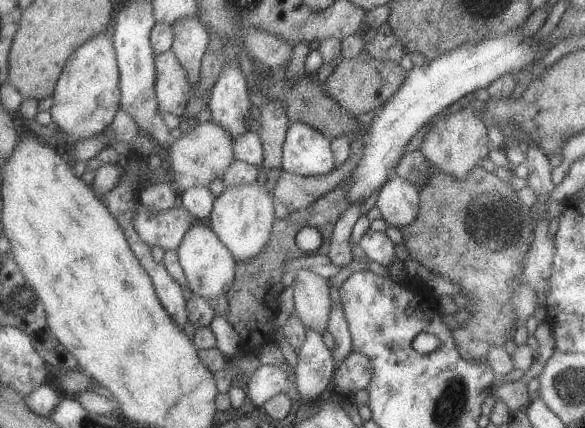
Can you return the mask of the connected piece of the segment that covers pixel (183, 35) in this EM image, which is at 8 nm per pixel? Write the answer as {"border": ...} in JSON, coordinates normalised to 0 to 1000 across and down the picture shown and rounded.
{"border":[[[338,40],[304,47],[294,56],[297,96],[294,119],[320,171],[328,210],[338,199],[344,178],[344,143],[357,107],[356,68]]]}

